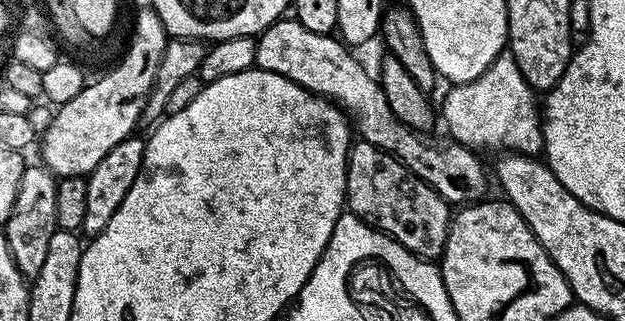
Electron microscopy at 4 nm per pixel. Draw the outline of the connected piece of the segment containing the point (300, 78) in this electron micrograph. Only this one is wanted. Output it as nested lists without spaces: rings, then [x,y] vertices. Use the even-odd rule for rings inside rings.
[[[283,18],[258,33],[254,67],[280,74],[301,88],[307,88],[337,104],[352,117],[353,127],[361,139],[392,154],[404,166],[408,166],[412,174],[428,182],[428,186],[432,186],[432,190],[436,190],[436,194],[440,194],[447,204],[465,206],[481,201],[487,195],[486,172],[474,157],[477,155],[457,142],[433,144],[422,137],[425,135],[421,131],[400,122],[384,98],[381,83],[350,52],[353,51],[337,35],[316,34],[316,30],[308,30],[308,26],[296,18]]]

